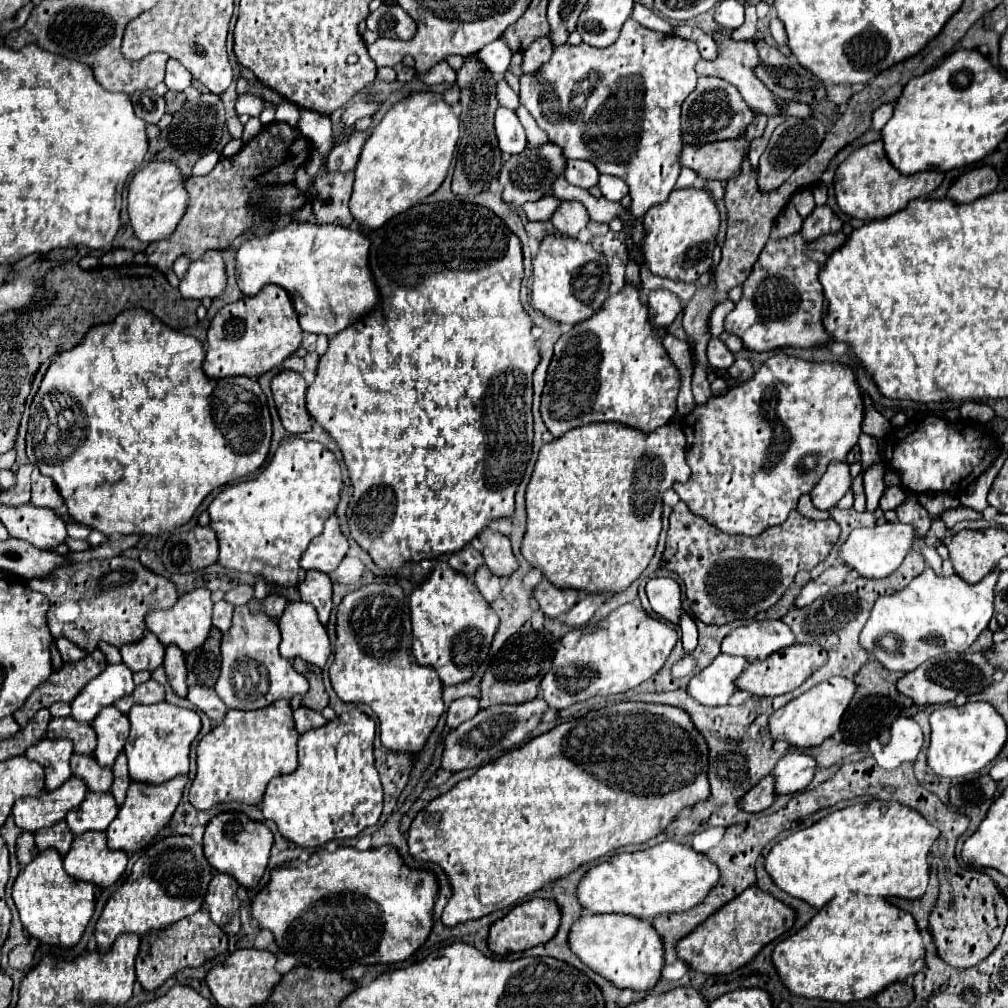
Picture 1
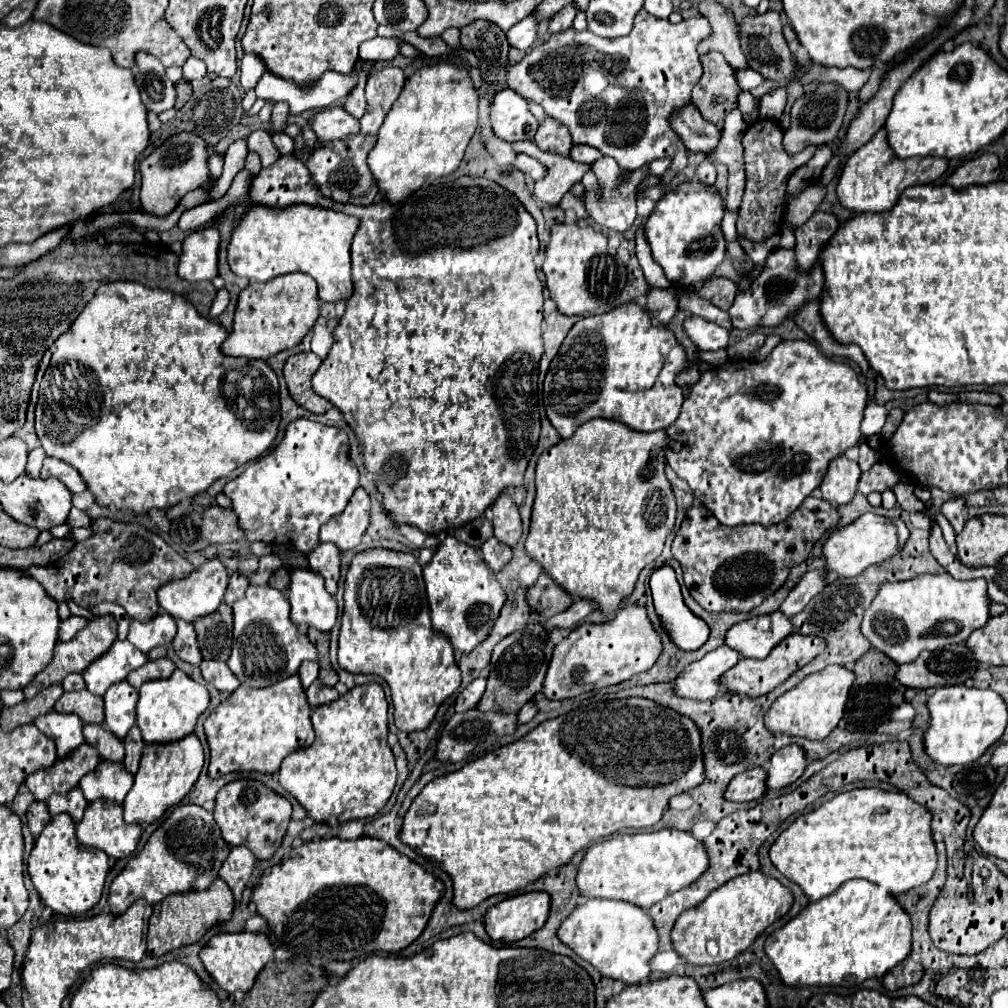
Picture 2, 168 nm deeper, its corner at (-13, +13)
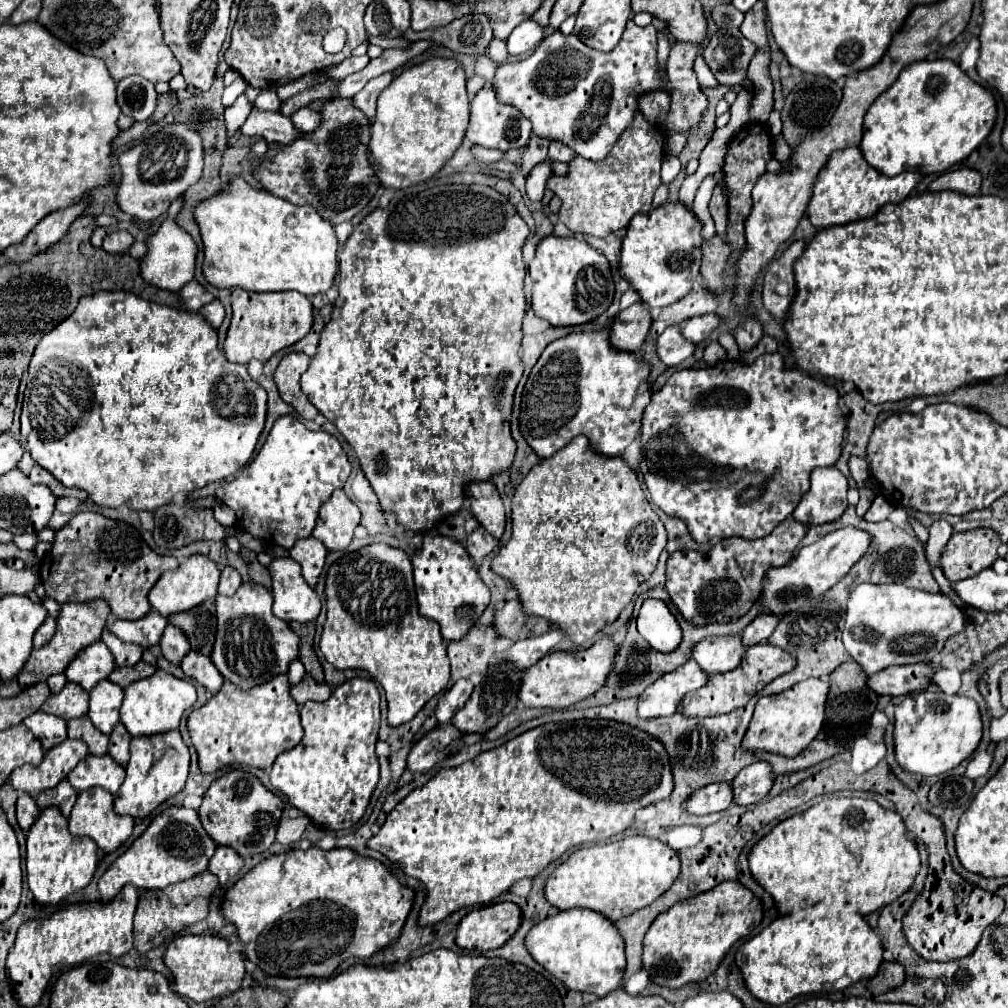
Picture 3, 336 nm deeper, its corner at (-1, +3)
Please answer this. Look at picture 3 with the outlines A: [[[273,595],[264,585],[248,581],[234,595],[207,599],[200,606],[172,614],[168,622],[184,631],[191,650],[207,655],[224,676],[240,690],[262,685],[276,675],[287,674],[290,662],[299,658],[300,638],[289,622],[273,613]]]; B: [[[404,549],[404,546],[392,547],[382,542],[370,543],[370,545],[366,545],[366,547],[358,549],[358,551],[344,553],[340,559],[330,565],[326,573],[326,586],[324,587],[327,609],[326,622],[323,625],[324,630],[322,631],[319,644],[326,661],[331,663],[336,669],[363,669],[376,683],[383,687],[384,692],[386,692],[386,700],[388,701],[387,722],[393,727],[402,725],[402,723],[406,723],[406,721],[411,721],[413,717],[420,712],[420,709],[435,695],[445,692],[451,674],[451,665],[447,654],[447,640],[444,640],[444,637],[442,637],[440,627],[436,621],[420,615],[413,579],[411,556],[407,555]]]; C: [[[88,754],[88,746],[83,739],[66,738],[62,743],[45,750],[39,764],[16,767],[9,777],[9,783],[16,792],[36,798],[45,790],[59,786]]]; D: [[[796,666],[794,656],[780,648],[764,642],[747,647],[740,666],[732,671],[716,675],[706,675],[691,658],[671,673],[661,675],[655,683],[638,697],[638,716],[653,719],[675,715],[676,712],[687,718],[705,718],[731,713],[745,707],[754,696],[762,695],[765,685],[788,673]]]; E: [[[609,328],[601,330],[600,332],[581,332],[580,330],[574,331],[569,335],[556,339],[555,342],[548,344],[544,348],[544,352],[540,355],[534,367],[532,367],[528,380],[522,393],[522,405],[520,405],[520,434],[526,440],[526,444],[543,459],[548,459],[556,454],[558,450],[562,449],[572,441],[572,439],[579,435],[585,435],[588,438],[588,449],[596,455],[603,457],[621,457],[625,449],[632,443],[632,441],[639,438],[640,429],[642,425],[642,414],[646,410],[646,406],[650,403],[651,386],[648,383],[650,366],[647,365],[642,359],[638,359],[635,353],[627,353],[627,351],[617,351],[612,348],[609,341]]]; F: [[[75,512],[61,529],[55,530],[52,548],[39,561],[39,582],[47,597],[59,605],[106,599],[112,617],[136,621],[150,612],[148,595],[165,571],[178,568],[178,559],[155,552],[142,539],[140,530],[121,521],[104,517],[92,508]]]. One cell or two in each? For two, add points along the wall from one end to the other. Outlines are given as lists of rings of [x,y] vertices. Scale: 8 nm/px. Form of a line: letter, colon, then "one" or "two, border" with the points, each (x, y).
A: two, border (215, 598), (215, 635), (209, 655)
B: one
C: one
D: two, border (709, 676), (702, 686), (690, 691), (682, 699), (680, 711)
E: one
F: one

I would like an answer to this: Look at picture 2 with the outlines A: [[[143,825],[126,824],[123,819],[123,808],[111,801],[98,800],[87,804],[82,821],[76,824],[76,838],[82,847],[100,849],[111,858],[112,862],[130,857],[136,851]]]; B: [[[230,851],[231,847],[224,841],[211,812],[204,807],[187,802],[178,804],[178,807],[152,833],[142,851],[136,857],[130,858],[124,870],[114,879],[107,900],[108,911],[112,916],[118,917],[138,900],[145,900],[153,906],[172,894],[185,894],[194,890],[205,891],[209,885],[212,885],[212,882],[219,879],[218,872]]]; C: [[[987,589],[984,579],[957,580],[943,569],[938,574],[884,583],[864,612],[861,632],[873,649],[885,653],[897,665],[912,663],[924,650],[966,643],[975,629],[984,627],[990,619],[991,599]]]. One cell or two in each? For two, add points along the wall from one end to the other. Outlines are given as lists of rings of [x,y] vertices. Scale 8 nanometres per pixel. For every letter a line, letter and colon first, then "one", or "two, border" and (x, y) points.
A: one
B: one
C: one

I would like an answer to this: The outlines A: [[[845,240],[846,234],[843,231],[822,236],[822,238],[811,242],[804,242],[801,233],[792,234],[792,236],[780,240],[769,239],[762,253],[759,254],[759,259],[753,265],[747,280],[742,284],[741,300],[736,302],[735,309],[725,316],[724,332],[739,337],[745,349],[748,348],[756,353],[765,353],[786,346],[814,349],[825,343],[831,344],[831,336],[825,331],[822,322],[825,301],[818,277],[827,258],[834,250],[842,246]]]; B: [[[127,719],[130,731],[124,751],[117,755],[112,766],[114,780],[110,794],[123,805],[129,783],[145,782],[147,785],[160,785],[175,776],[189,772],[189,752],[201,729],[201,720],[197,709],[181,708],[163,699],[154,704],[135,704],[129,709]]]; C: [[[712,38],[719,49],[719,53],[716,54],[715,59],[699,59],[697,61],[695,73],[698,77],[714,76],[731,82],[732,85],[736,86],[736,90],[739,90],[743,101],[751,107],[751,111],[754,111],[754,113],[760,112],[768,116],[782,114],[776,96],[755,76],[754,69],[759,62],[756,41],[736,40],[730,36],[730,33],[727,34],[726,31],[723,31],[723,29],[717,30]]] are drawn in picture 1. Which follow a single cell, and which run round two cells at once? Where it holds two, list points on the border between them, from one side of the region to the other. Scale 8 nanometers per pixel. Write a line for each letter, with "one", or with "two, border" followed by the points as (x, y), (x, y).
A: one
B: two, border (124, 750), (128, 775), (131, 781)
C: one

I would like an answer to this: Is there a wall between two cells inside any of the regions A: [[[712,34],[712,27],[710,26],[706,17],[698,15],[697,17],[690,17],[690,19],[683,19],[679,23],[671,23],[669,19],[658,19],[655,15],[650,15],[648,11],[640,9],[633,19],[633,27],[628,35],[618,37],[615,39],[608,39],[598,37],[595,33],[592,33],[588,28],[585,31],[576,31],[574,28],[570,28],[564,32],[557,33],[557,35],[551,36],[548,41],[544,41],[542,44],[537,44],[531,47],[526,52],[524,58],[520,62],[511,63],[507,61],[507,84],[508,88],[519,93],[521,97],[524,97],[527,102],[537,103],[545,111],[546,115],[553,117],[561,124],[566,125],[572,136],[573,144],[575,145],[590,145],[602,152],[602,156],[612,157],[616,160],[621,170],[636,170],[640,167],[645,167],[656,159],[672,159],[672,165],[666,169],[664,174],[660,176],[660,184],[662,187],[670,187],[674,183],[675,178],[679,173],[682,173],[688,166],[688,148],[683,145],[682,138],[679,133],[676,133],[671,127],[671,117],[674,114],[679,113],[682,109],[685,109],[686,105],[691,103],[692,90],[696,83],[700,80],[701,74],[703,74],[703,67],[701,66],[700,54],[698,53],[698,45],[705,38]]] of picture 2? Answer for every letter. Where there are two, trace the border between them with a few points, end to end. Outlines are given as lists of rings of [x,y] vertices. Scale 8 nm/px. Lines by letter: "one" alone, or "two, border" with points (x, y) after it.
A: one

